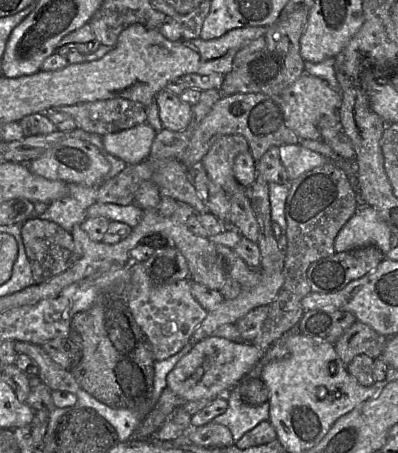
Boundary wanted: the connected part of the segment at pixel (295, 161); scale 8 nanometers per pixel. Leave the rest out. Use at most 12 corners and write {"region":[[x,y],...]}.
{"region":[[300,144],[278,148],[289,185],[330,161]]}

